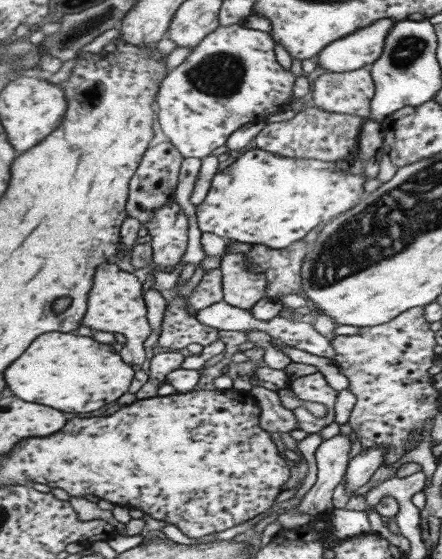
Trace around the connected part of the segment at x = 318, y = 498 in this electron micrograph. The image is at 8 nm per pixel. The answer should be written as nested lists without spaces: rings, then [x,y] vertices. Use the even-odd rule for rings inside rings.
[[[337,434],[324,439],[315,449],[316,480],[289,512],[307,513],[312,516],[331,511],[331,491],[344,475],[350,457],[348,435]]]

